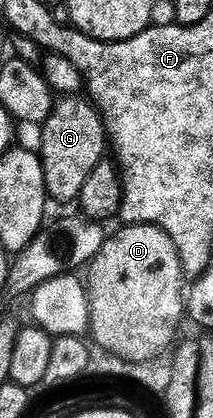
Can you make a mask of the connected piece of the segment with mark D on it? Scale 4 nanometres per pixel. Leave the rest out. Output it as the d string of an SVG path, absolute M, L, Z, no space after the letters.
M133 223L121 228L117 235L112 233L107 236L101 251L86 271L90 335L96 338L93 339L95 346L126 362L150 363L160 359L173 346L176 326L186 315L184 267L180 264L182 251L164 230L150 223Z

